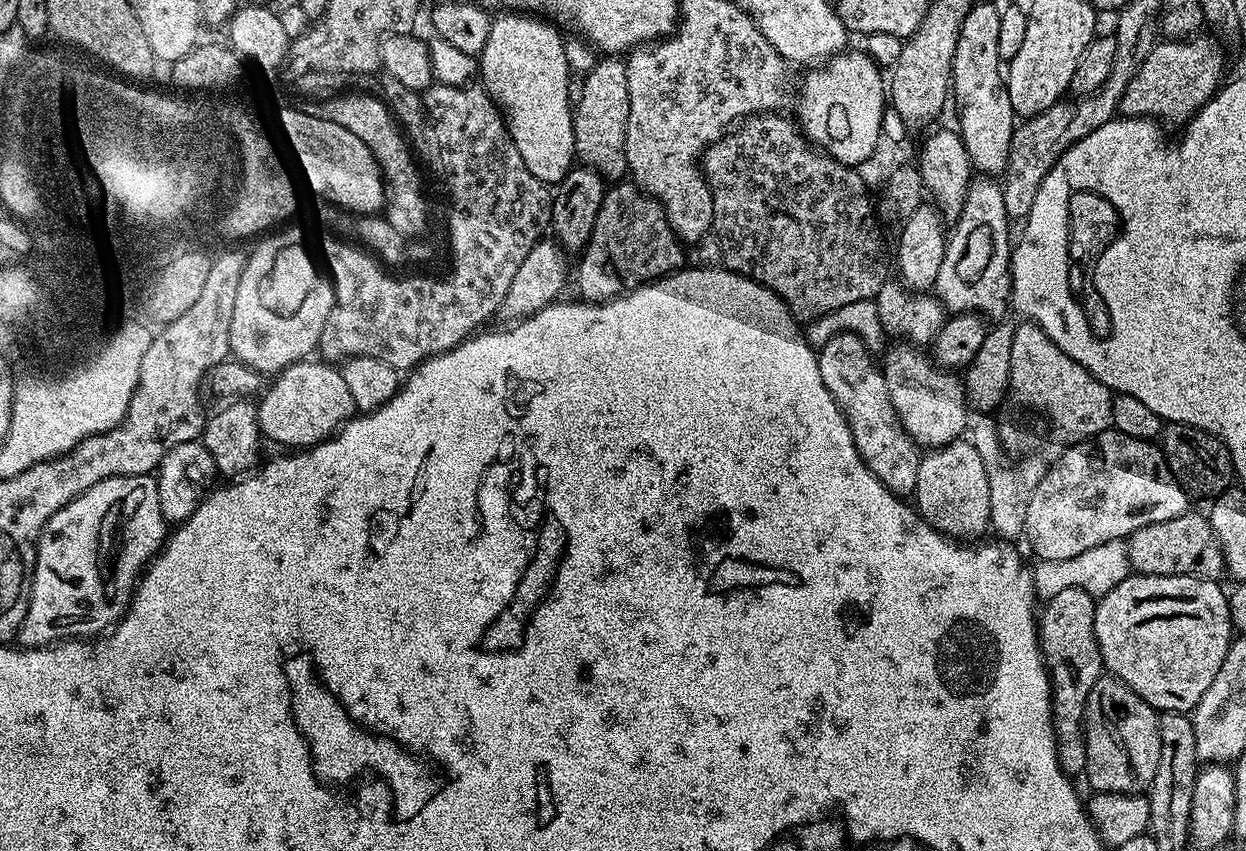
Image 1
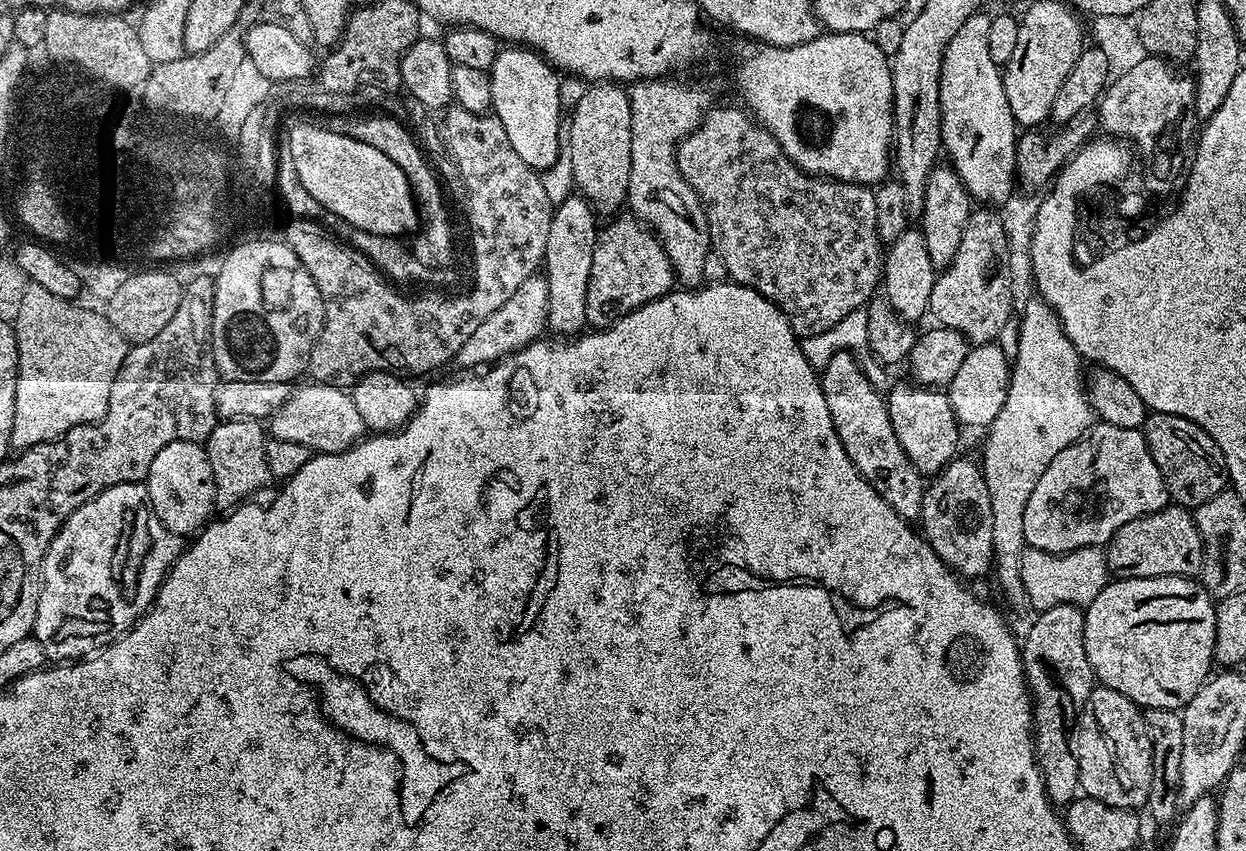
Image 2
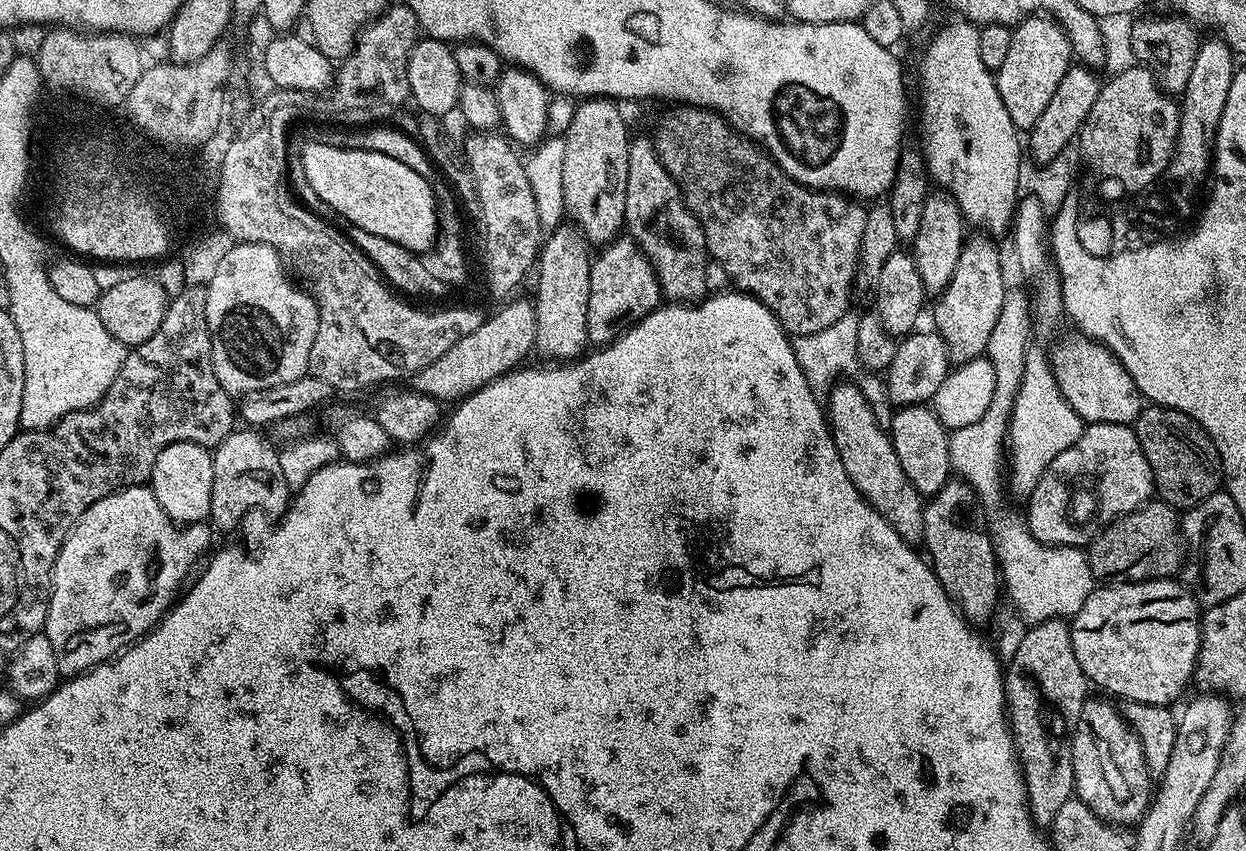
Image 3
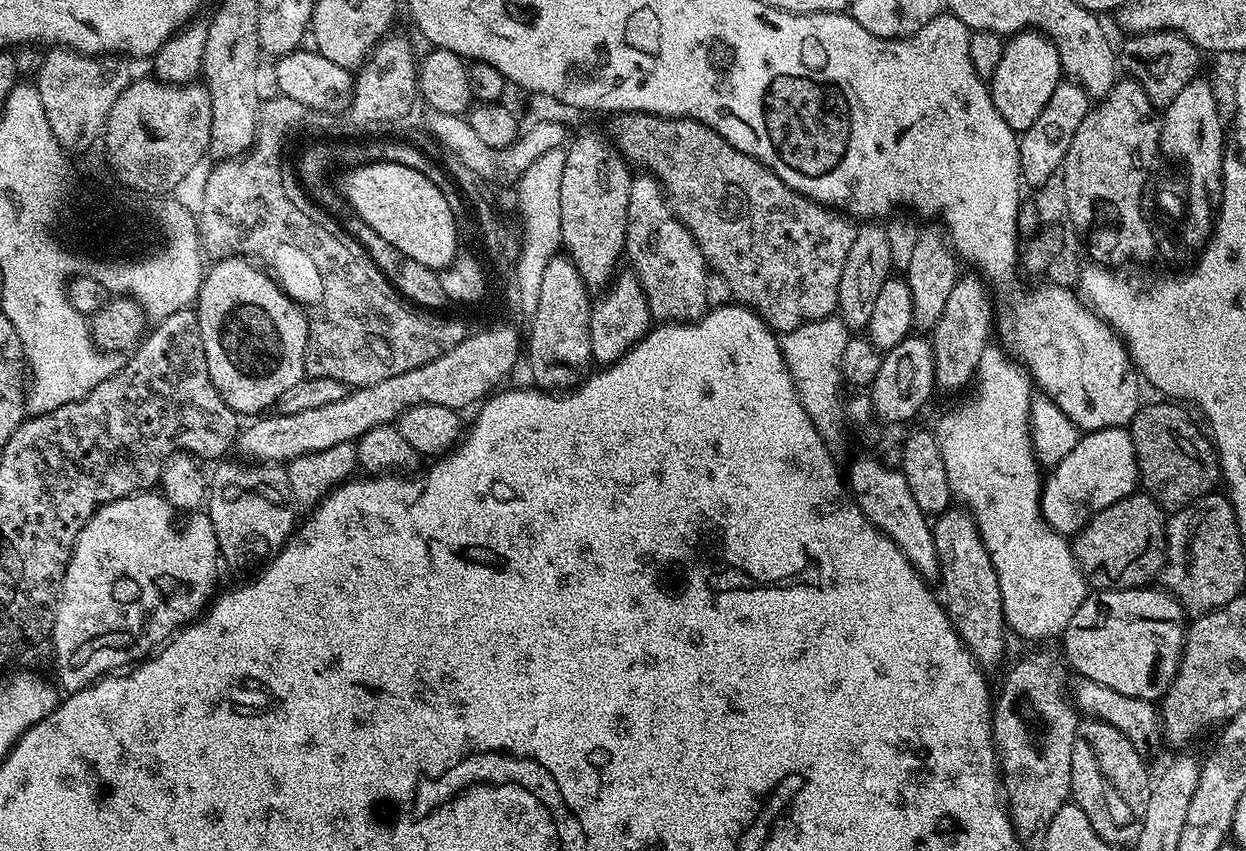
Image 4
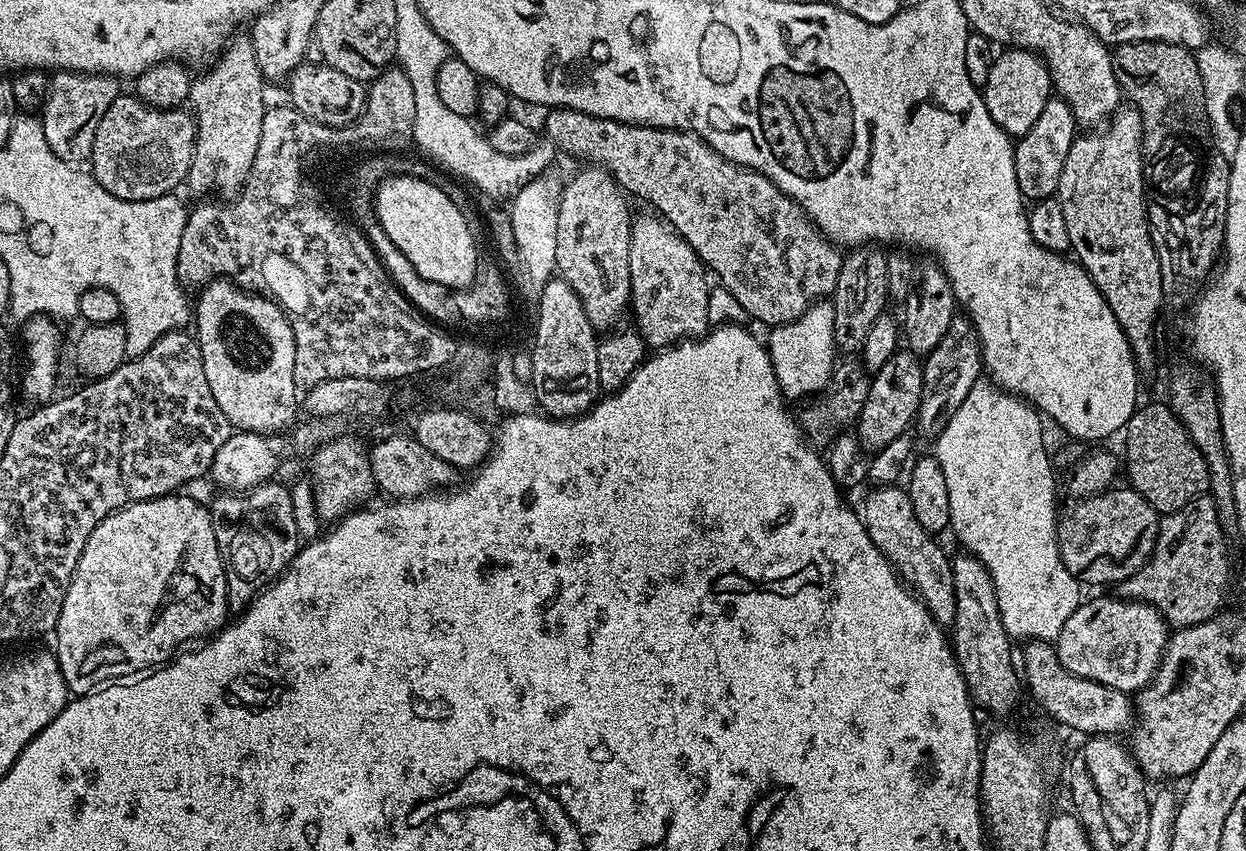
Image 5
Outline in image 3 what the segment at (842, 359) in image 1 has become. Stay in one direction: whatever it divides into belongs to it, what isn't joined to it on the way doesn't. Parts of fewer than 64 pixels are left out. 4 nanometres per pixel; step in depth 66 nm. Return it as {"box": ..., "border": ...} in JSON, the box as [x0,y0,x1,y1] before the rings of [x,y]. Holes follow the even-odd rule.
{"box":[826,382,924,546],"border":[[[837,382],[827,393],[826,419],[832,429],[834,446],[838,450],[838,458],[842,458],[842,466],[846,466],[846,474],[850,474],[850,482],[862,494],[862,498],[894,530],[913,546],[919,545],[924,538],[924,505],[920,492],[910,486],[910,478],[898,463],[898,454],[894,454],[892,437],[882,425],[876,421],[876,412],[864,392],[856,384]]]}

